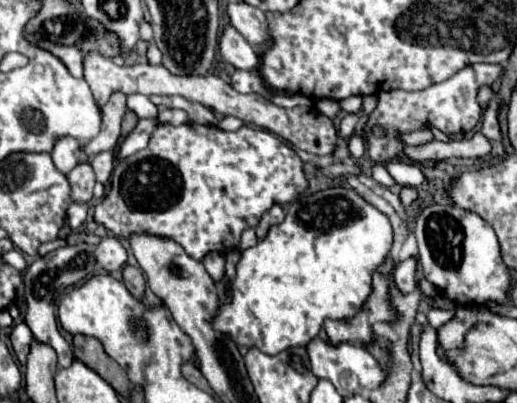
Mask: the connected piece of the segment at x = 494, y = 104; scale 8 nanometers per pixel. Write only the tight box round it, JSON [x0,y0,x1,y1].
[481,98,501,140]

